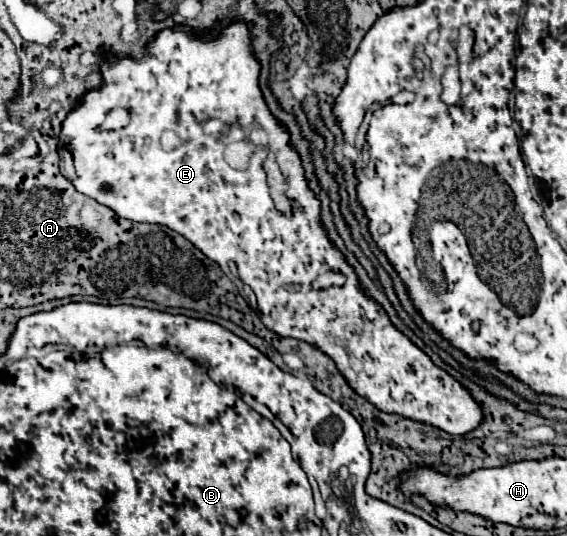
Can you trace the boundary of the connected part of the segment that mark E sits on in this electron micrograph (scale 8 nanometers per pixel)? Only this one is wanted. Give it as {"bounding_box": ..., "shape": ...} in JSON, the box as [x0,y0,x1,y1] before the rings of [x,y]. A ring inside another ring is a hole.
{"bounding_box":[62,23,482,435],"shape":[[[232,23],[222,27],[218,37],[206,33],[200,39],[190,31],[190,27],[178,25],[174,29],[162,31],[148,49],[150,55],[142,55],[140,59],[116,59],[106,55],[100,67],[104,87],[88,91],[84,101],[74,111],[70,111],[62,123],[62,175],[72,181],[82,195],[88,195],[94,201],[110,207],[116,215],[130,221],[166,225],[172,231],[184,235],[194,247],[198,247],[220,267],[224,267],[228,261],[234,261],[238,267],[236,271],[240,285],[248,285],[256,293],[262,323],[280,337],[306,341],[326,353],[336,363],[348,385],[376,409],[438,427],[450,435],[464,435],[476,429],[482,421],[480,405],[456,379],[436,367],[424,351],[420,351],[406,335],[402,335],[390,323],[386,311],[378,303],[368,299],[358,289],[356,273],[344,261],[344,255],[328,241],[320,223],[320,203],[306,187],[300,157],[290,147],[288,133],[270,115],[262,99],[258,87],[260,63],[254,59],[246,23]],[[120,107],[128,109],[128,123],[124,127],[108,125],[106,121],[110,111]],[[232,141],[256,141],[246,169],[232,169],[224,161],[224,149]],[[268,151],[272,151],[276,161],[290,171],[290,187],[294,187],[294,191],[288,191],[288,199],[296,205],[292,217],[278,213],[270,197],[270,187],[262,167]],[[326,271],[344,275],[344,285],[316,291],[312,281]]]}

